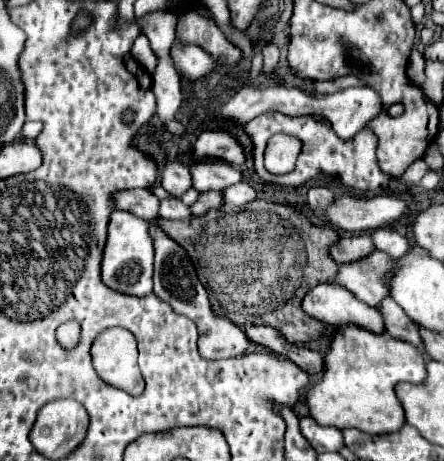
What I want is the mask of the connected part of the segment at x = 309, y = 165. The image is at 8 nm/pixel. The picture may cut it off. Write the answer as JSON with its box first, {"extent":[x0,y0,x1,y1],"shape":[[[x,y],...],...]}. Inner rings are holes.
{"extent":[246,111,398,191],"shape":[[[268,111],[268,113],[262,113],[260,117],[252,119],[246,123],[246,133],[252,137],[254,141],[254,167],[256,167],[256,173],[262,181],[270,181],[270,183],[276,183],[276,185],[290,185],[290,187],[298,187],[298,185],[304,185],[306,181],[314,179],[316,175],[320,173],[330,173],[330,175],[336,175],[344,185],[348,187],[354,187],[354,189],[360,189],[360,191],[374,191],[374,189],[398,189],[398,181],[384,175],[376,163],[376,135],[368,129],[362,129],[360,133],[356,133],[350,141],[342,141],[340,137],[336,137],[336,133],[324,125],[322,121],[316,121],[314,117],[306,115],[306,117],[290,117],[290,115],[284,115],[284,113],[276,113],[276,111]],[[276,133],[286,133],[286,135],[294,135],[298,139],[304,141],[304,149],[296,161],[296,169],[292,173],[286,173],[286,175],[274,175],[274,173],[268,173],[266,167],[264,167],[264,147],[266,147],[266,141],[276,135]]]}

